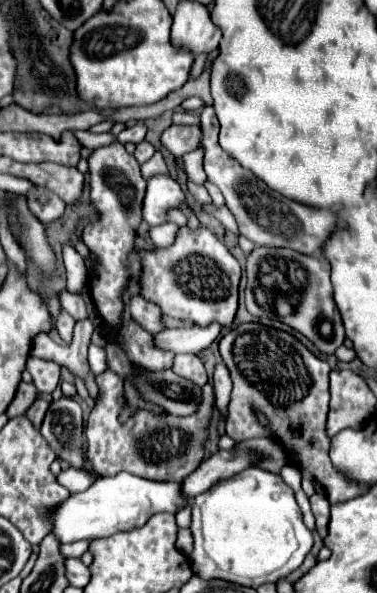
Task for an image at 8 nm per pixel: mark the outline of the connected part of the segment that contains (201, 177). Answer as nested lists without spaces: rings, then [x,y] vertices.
[[[201,147],[197,151],[185,153],[181,159],[183,159],[183,167],[185,167],[189,181],[193,181],[197,185],[205,185],[207,175],[203,171],[203,151],[201,151]]]

